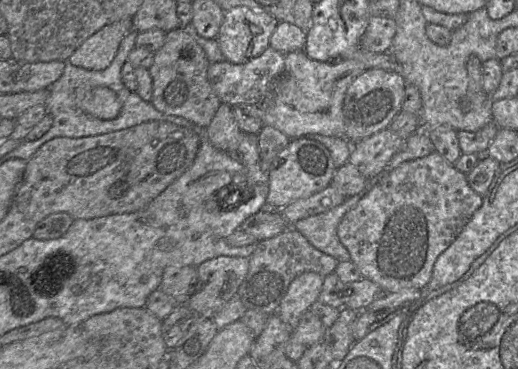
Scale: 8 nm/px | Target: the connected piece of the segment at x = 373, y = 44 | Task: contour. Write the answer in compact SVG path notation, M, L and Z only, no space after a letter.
M371 16L360 46L370 52L388 52L396 30L394 18Z

